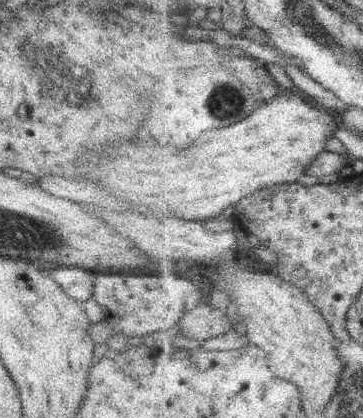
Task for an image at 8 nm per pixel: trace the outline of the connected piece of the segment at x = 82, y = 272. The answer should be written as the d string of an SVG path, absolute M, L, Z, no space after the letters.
M60 266L58 269L47 271L50 279L60 285L60 289L76 301L86 301L92 298L92 286L94 276L89 269L76 268L71 266Z

